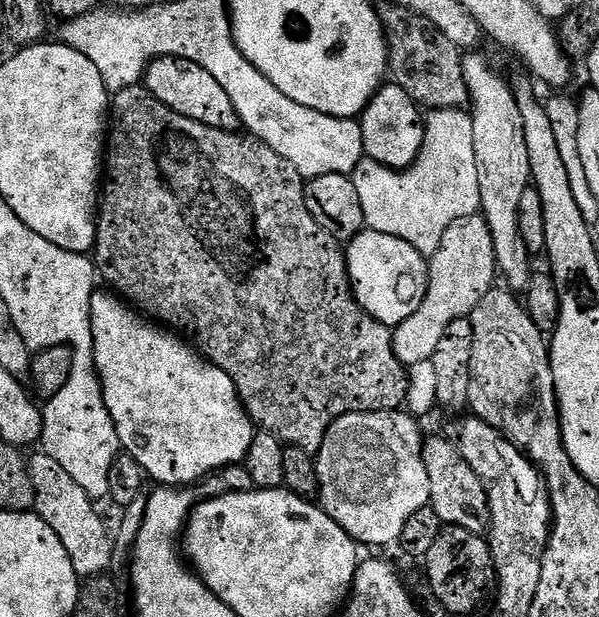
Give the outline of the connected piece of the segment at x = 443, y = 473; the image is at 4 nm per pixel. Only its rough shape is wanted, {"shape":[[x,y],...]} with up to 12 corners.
{"shape":[[423,442],[429,507],[486,533],[485,490],[456,445]]}

